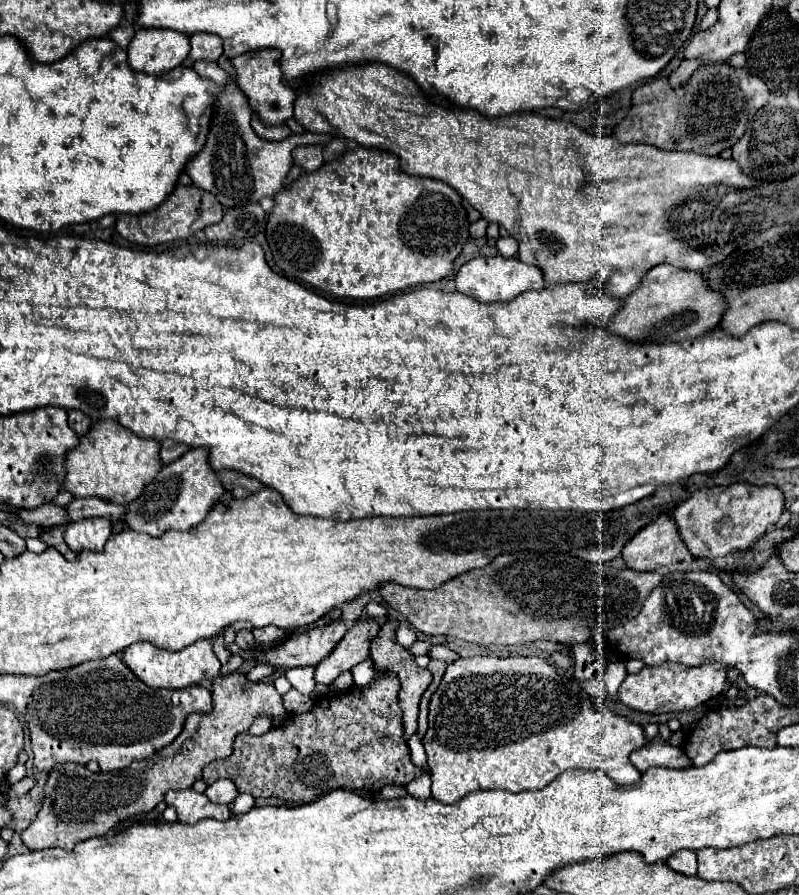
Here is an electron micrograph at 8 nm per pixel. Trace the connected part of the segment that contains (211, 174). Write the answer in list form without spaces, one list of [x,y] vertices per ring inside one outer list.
[[[222,54],[218,66],[230,74],[230,84],[222,86],[222,90],[218,92],[212,104],[212,118],[206,142],[202,150],[188,160],[184,172],[192,178],[192,182],[198,188],[212,192],[222,206],[234,208],[250,202],[260,202],[260,198],[264,196],[276,196],[294,164],[292,150],[300,145],[324,145],[333,137],[329,134],[306,132],[294,134],[282,142],[270,142],[260,138],[250,124],[252,110],[248,98],[238,88],[236,70],[232,68],[232,62]]]

